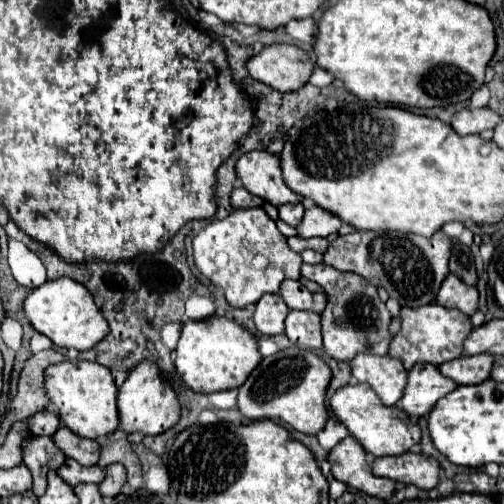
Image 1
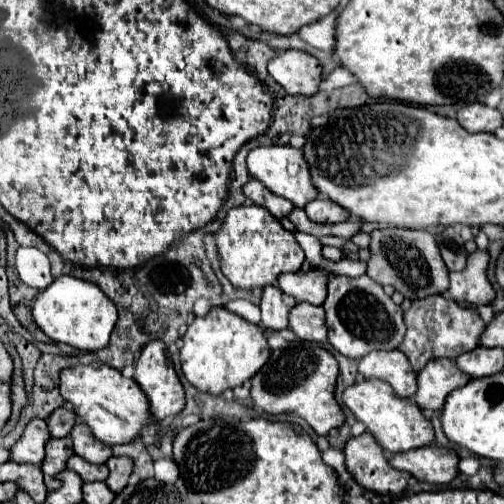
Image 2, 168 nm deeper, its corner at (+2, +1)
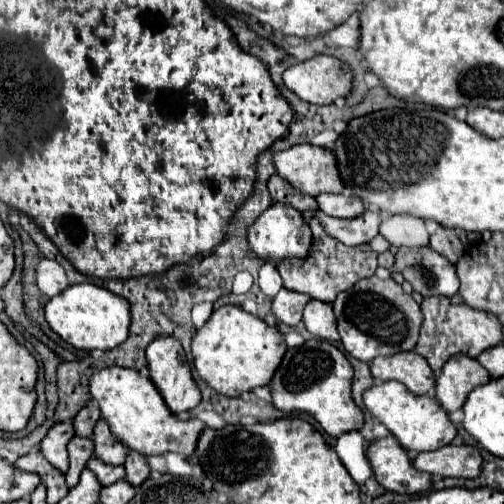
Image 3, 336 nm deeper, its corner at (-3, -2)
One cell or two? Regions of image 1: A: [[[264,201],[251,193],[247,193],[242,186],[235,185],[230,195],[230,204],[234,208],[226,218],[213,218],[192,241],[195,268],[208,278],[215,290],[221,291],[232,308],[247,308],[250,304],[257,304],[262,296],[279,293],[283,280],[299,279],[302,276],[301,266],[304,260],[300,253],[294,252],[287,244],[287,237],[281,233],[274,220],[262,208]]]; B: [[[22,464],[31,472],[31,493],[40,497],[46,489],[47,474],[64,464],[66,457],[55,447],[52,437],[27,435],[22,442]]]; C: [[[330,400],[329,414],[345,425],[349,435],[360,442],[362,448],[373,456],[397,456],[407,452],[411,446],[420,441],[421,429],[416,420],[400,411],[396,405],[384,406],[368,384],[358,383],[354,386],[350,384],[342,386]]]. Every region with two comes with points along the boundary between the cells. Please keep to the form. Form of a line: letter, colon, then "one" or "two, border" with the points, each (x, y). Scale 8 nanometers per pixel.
A: two, border (261, 207), (239, 207), (234, 209)
B: one
C: one

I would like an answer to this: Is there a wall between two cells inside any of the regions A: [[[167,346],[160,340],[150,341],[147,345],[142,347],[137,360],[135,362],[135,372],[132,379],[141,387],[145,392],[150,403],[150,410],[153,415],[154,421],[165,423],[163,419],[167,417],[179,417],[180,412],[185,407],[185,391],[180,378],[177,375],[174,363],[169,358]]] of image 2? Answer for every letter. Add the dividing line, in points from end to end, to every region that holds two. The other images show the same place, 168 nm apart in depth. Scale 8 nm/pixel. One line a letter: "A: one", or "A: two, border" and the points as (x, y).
A: one

